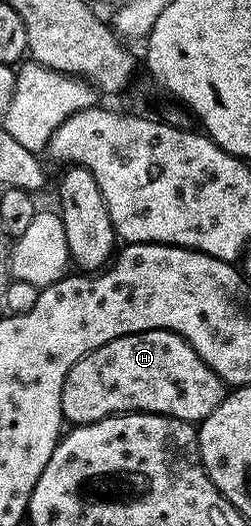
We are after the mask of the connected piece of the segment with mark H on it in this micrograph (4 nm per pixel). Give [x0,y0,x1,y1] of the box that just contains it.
[61,329,225,425]

